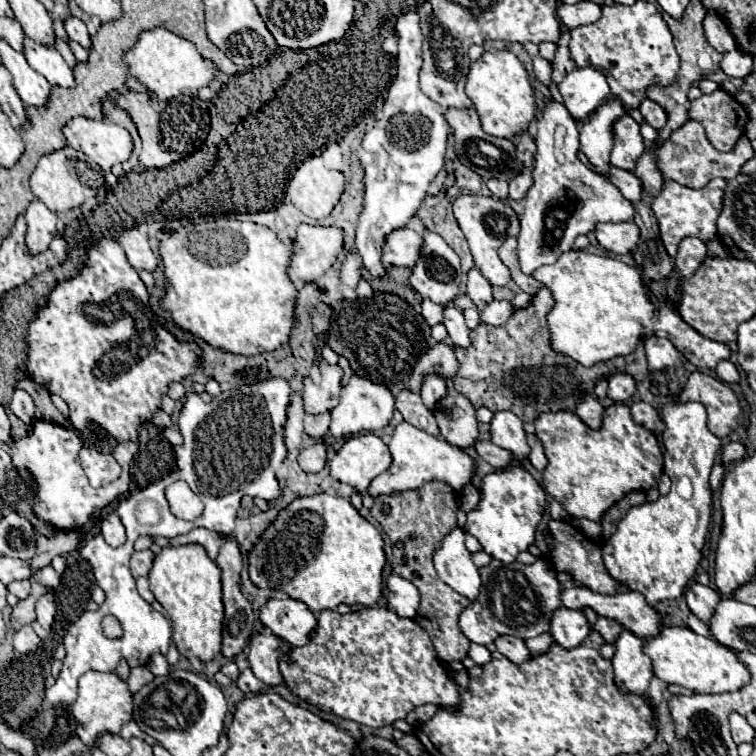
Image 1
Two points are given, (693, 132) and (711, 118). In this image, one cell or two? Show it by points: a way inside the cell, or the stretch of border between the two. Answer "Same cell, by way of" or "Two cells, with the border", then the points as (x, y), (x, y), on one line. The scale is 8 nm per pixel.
Two cells, with the border (690, 118), (703, 124), (707, 139), (719, 151), (732, 151), (737, 141), (744, 134)

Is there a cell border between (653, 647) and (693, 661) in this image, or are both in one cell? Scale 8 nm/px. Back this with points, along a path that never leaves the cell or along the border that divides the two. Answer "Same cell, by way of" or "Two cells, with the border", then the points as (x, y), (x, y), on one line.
Same cell, by way of (673, 650)

